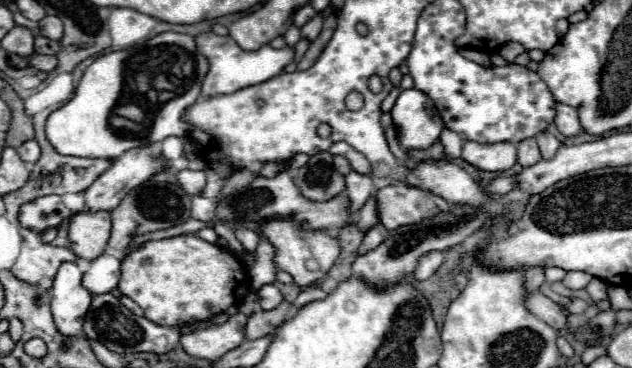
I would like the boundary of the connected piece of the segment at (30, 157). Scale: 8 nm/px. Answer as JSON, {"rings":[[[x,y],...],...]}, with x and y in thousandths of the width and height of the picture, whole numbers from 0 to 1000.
{"rings":[[[54,378],[51,383],[41,383],[35,399],[28,399],[28,421],[41,443],[57,443],[60,427],[63,427],[63,399],[60,399],[60,389]]]}

